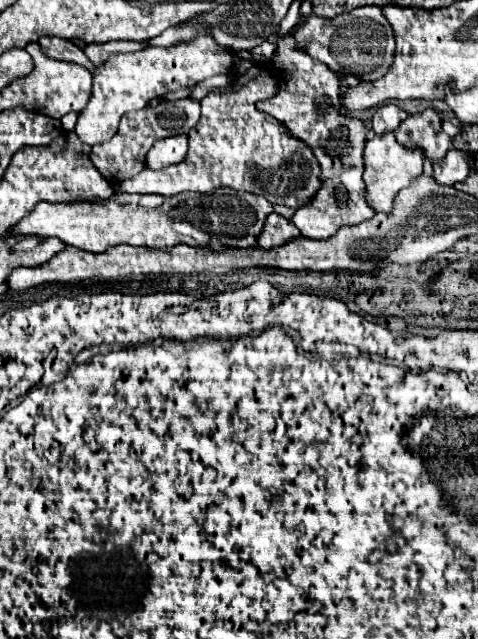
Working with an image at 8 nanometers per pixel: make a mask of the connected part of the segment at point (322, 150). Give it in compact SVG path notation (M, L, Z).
M273 34L269 42L277 42L273 54L273 76L279 80L279 92L269 100L259 100L257 110L273 116L283 124L289 136L303 140L321 164L323 186L309 206L297 208L291 222L301 230L301 236L313 240L331 238L341 226L361 224L369 220L375 212L365 200L365 182L363 182L363 148L367 128L361 120L349 118L339 112L341 88L339 76L331 72L325 64L313 60L303 50L295 48L293 36L277 38Z

